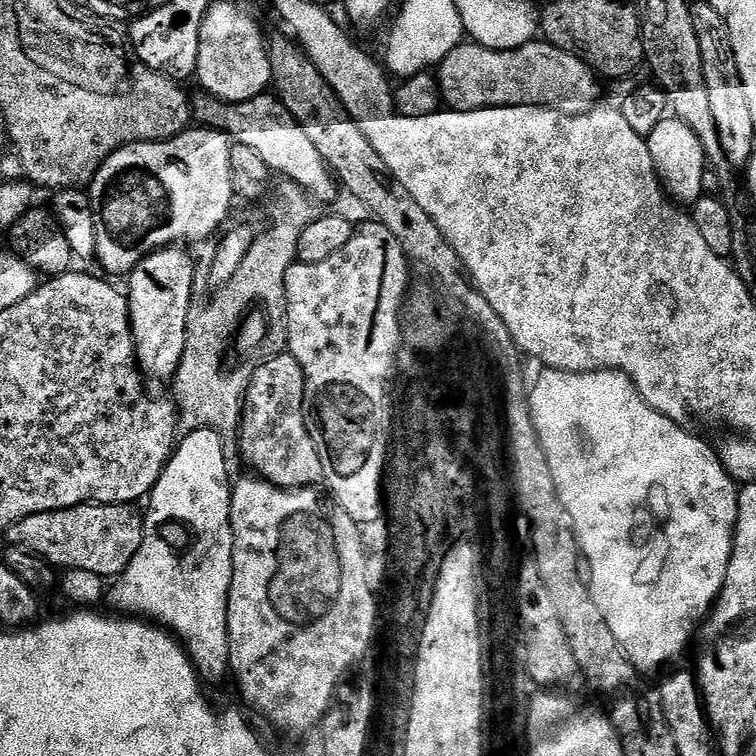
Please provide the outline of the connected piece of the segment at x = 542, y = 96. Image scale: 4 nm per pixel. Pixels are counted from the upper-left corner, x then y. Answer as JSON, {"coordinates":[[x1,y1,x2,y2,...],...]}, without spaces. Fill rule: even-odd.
{"coordinates":[[463,42,451,50,438,67,438,91,443,103,453,112,483,108,553,108,562,114,577,116,597,107,599,83,596,73,587,64,547,42,531,42,507,52]]}

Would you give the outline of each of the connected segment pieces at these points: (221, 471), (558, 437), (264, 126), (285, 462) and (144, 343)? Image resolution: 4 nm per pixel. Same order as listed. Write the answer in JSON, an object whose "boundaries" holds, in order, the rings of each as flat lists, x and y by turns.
{"boundaries":[[[206,427,193,432,187,433,177,443,173,453,168,457,168,464,162,470,162,474,158,478,158,482,151,490,147,497,148,512,143,513,144,517,144,537,142,538,142,546,138,546,138,554,134,554,134,558,130,562,130,566,126,566,126,570,115,577,113,586,110,588,110,598,112,594,112,604,117,613,127,614,132,618,143,618,145,621,151,622,169,632,184,645,185,652,192,659,192,665,196,668,196,675,201,681,220,680,223,676,229,675,228,666,228,595,230,594,230,582,234,574,234,562,232,555,234,554,234,534,232,533,232,523,230,522,230,510,232,509,232,485,233,481,228,480,228,460,224,457,225,437,214,428]],[[551,370,541,371,541,376,537,378,536,385,532,388,532,397,529,395,526,406,532,411,532,421,536,427,538,438,542,442,542,450,546,450,546,462,550,462,550,474,554,474,554,486,558,490,558,498,562,506,566,506,566,514,570,514,570,522,574,526,576,541,580,544,580,555,586,561,586,572,590,579,587,581,588,591,592,594,594,606,598,606,598,611,602,613,602,618,606,618,606,626,610,626,610,634,618,638,618,646,626,654,626,658,636,667,637,672,647,674,655,668,660,668,663,664,671,662,675,656,680,656,684,652,684,647,692,640,692,631,699,629,705,623,706,617,711,613,716,599,720,596,722,586,726,582,726,570,730,566,732,557,732,540,736,537,736,519,738,518,738,485,732,479,732,475,724,469,724,464,720,461,717,449,711,448,704,440,699,440,692,432,687,432,684,428,679,428,677,421,671,416,654,410,646,401,640,397,640,391,634,386,634,382,624,372,613,372,605,370,603,372,553,372]],[[200,90,197,93,197,96,191,97,190,103,192,120,199,127,216,128,219,132,224,132,229,140,242,146,250,146,250,150,254,150,254,154,258,154,258,158,262,158,262,162,266,162,266,166,273,173,280,175,281,172,298,187,312,192,314,199,328,204,335,198,338,181,332,175,331,168,322,158,322,154,314,150,314,142,306,138,306,130,302,130,300,123,290,114,290,110,286,110,279,98,265,94,250,98,246,102,229,104,227,100,220,100,206,91]],[[286,350,252,368,238,425,240,452,249,469,261,480,279,488,316,486,324,479,322,458,314,446,314,438,306,430,304,417,304,375,298,358]],[[180,246,163,248,151,252,127,277,126,295,128,298,128,317,132,327,132,337,136,343,136,363,140,365,140,374,145,381,164,380,171,382,175,378,179,363,186,349,187,320,190,318,194,303,192,291,196,288,196,264,192,256]]]}

